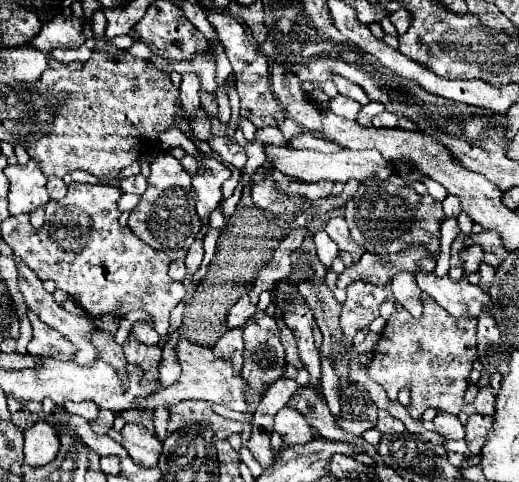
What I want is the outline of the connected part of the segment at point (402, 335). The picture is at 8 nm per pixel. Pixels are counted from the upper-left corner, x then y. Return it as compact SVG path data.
M422 294L422 302L424 314L418 320L407 310L398 310L390 316L368 368L368 376L386 390L390 400L396 400L402 388L410 390L410 406L406 410L418 420L428 408L440 408L450 414L462 412L466 380L476 360L476 320L452 318L426 294Z

